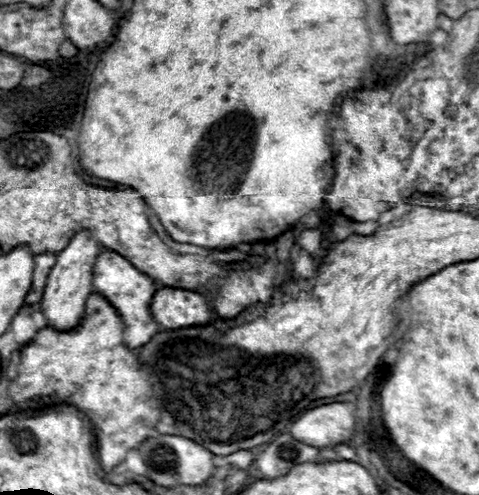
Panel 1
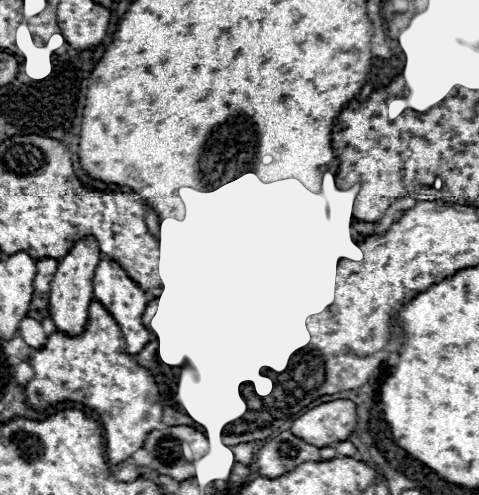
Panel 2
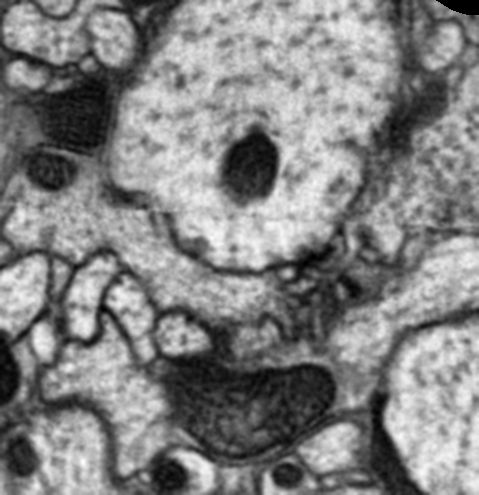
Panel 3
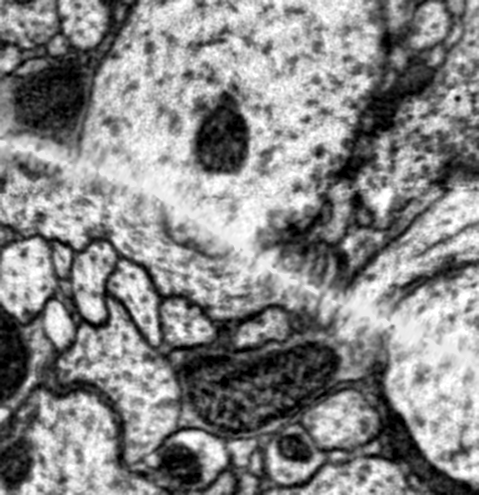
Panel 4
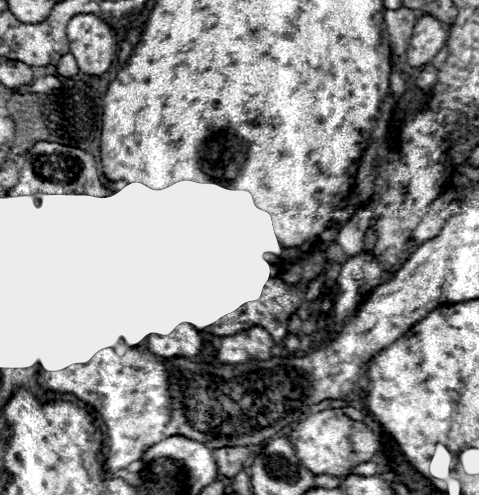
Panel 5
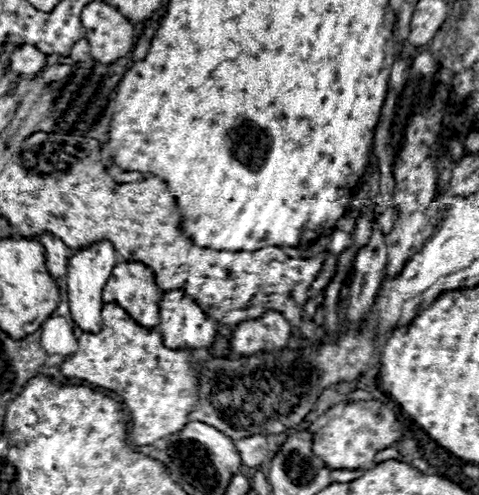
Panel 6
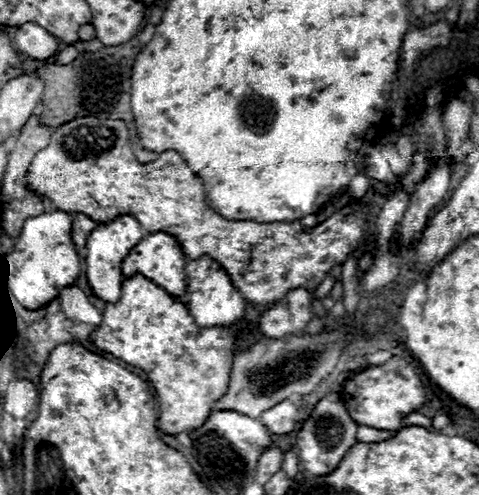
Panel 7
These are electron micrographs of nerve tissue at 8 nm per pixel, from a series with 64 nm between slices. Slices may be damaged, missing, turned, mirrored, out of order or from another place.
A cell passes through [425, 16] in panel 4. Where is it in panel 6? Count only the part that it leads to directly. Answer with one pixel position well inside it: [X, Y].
[430, 15]

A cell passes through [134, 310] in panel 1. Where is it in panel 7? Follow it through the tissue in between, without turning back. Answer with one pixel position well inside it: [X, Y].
[159, 257]

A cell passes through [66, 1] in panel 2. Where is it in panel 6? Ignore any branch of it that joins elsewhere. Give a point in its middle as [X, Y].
[111, 36]

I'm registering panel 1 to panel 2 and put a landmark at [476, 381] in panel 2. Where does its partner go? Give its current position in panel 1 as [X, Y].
[476, 380]

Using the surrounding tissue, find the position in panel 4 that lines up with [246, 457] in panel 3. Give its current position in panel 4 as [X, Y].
[250, 431]

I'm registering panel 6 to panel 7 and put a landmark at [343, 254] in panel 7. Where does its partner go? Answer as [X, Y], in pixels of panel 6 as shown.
[327, 288]

